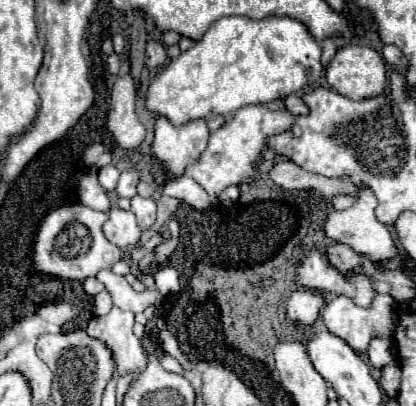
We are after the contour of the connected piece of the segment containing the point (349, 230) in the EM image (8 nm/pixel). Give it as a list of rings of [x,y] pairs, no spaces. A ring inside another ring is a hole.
[[[362,189],[358,205],[352,205],[350,209],[336,211],[336,209],[332,209],[332,205],[328,205],[328,221],[324,225],[326,235],[332,241],[346,243],[346,245],[354,247],[354,251],[368,255],[374,263],[382,263],[382,261],[392,259],[394,257],[394,241],[392,241],[390,231],[380,221],[376,221],[376,217],[374,217],[376,205],[378,205],[376,195],[370,189]]]

